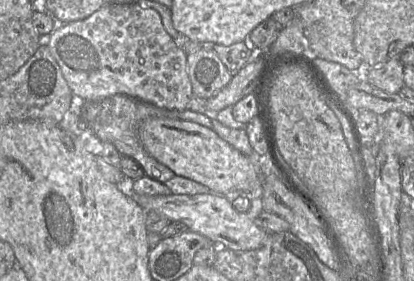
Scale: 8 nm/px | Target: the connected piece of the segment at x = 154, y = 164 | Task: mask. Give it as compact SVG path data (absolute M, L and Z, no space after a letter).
M117 94L101 101L100 112L93 122L87 123L94 135L102 142L109 142L115 146L118 152L124 157L130 157L135 160L143 169L144 174L160 183L165 183L175 176L174 172L168 167L151 157L143 148L139 136L138 128L140 124L148 118L168 118L182 121L192 119L202 126L212 129L212 116L208 113L199 113L192 110L184 110L182 113L171 113L158 110L154 107L142 107L140 110L133 105L135 98L124 94Z

